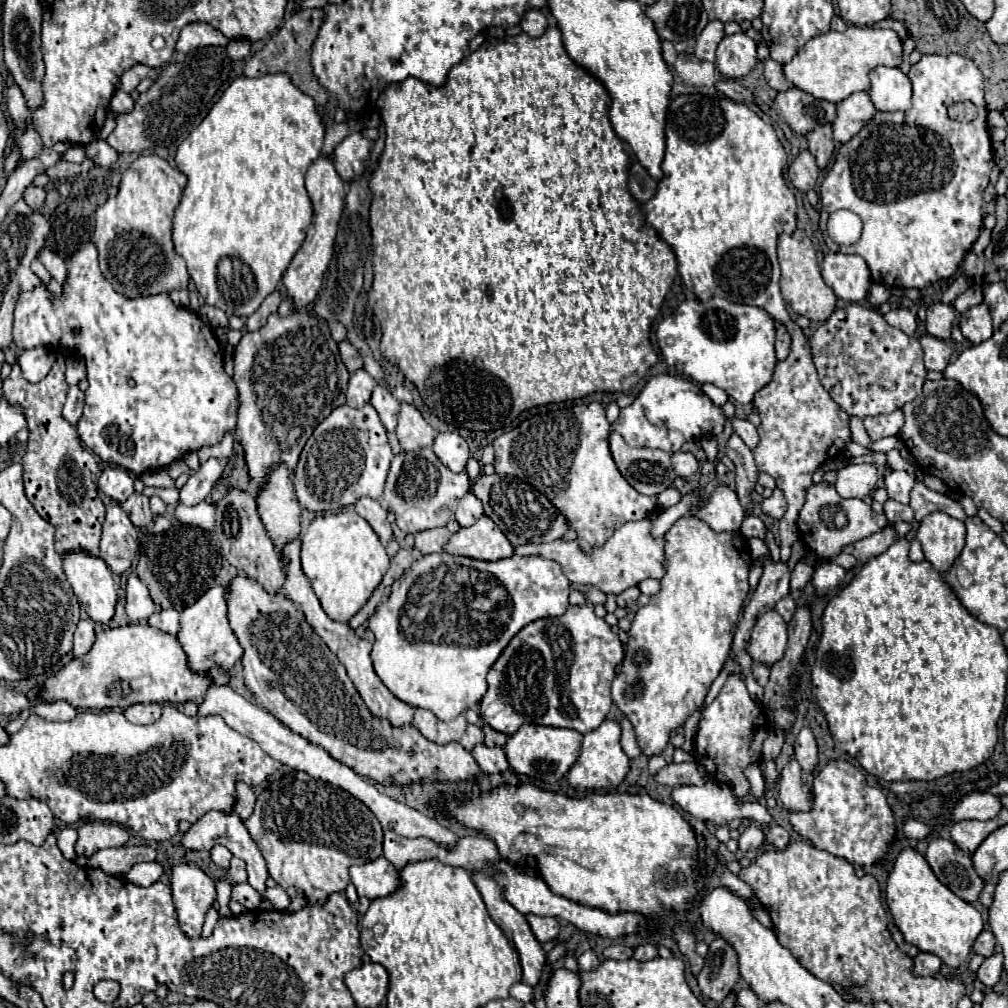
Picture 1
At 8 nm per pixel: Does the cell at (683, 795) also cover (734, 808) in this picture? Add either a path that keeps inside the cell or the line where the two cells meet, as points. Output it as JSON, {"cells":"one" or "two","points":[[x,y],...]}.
{"cells":"one","points":[[709,805]]}

